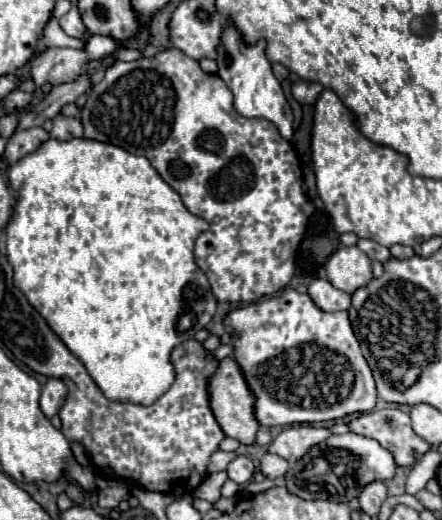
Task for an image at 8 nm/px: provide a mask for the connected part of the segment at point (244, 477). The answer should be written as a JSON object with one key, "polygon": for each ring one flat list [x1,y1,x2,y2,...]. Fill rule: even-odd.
{"polygon":[[237,455,237,457,229,463,229,467,227,467,227,475,229,475,231,481,235,481,235,483,239,483,239,485,245,485,245,483,251,481,253,469,255,469,255,467,253,467,253,461,251,461,249,457]]}

